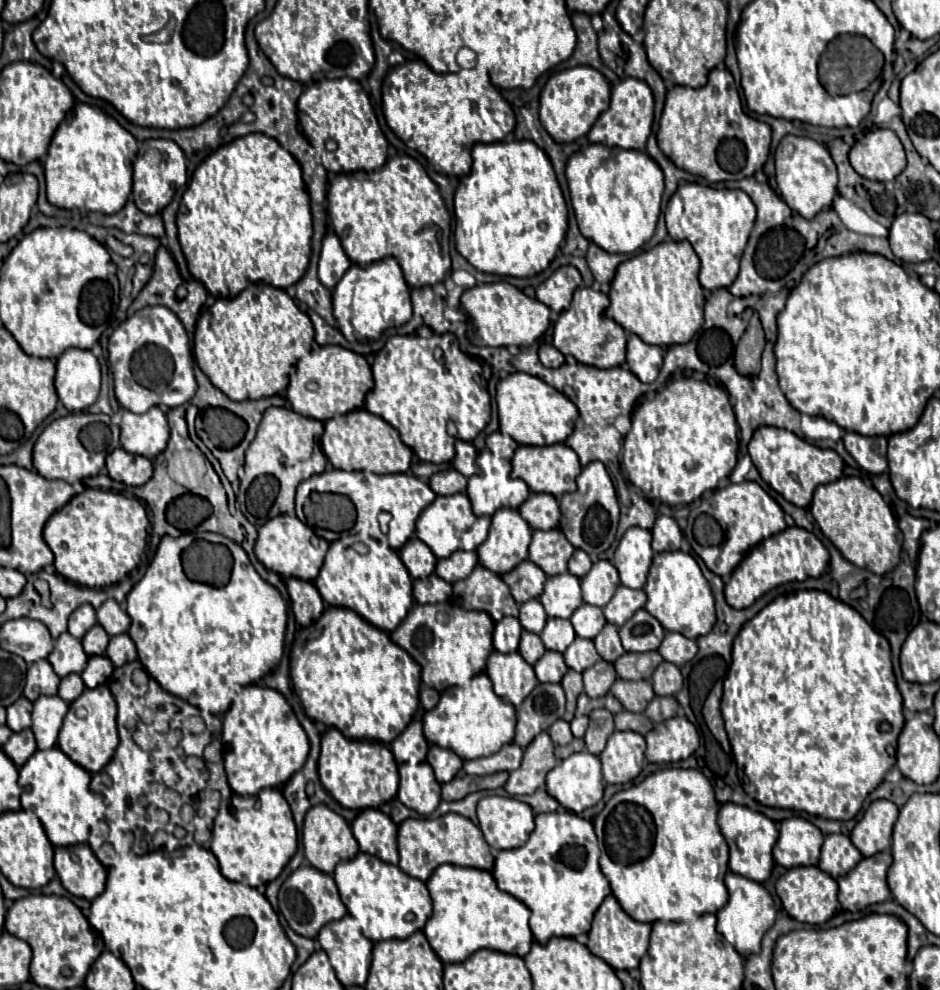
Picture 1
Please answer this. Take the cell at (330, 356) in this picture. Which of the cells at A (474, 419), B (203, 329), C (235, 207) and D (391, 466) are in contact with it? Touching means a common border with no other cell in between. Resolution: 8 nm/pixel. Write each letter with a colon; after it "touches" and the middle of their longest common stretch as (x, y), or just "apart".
A: touches (373, 386)
B: touches (296, 363)
C: apart
D: touches (343, 415)

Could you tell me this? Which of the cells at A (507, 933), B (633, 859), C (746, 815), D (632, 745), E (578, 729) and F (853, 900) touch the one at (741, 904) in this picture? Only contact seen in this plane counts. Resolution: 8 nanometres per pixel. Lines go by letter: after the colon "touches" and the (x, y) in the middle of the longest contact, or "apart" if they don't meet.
A: apart
B: touches (727, 893)
C: touches (745, 876)
D: apart
E: apart
F: apart

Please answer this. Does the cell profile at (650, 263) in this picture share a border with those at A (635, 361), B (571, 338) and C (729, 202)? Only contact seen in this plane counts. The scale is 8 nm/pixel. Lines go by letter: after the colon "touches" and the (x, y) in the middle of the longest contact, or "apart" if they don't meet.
A: touches (645, 341)
B: touches (611, 318)
C: touches (697, 257)

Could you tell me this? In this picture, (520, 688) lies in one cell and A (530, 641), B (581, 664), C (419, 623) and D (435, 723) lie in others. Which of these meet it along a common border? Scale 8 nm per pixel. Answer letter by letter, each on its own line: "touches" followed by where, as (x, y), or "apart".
A: touches (523, 658)
B: apart
C: touches (487, 660)
D: touches (496, 693)

